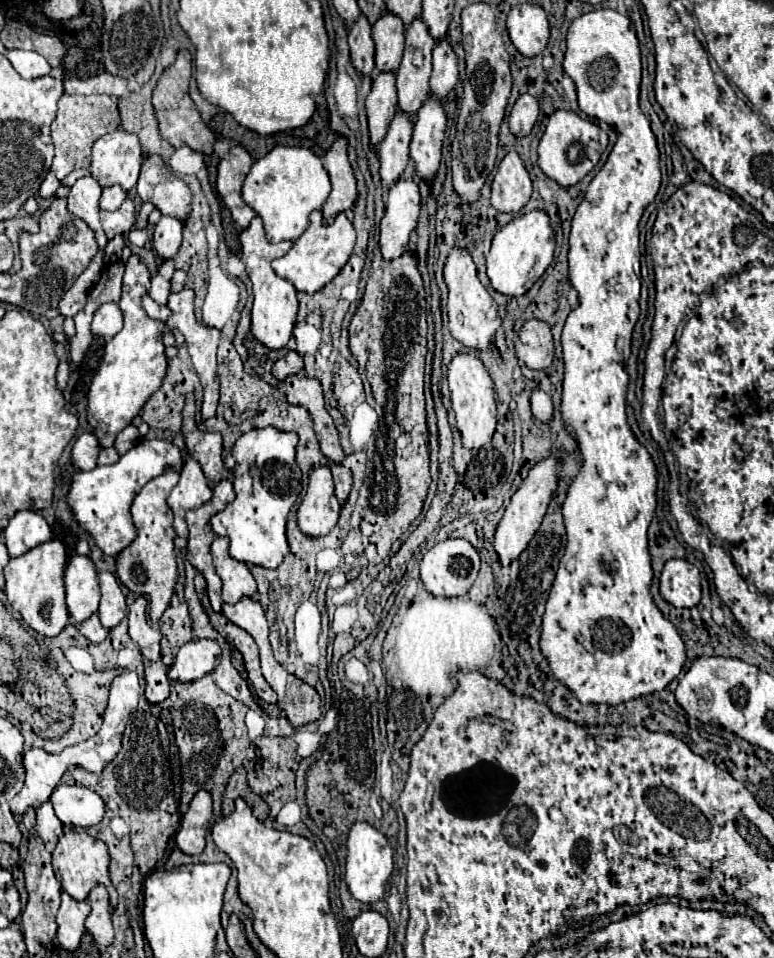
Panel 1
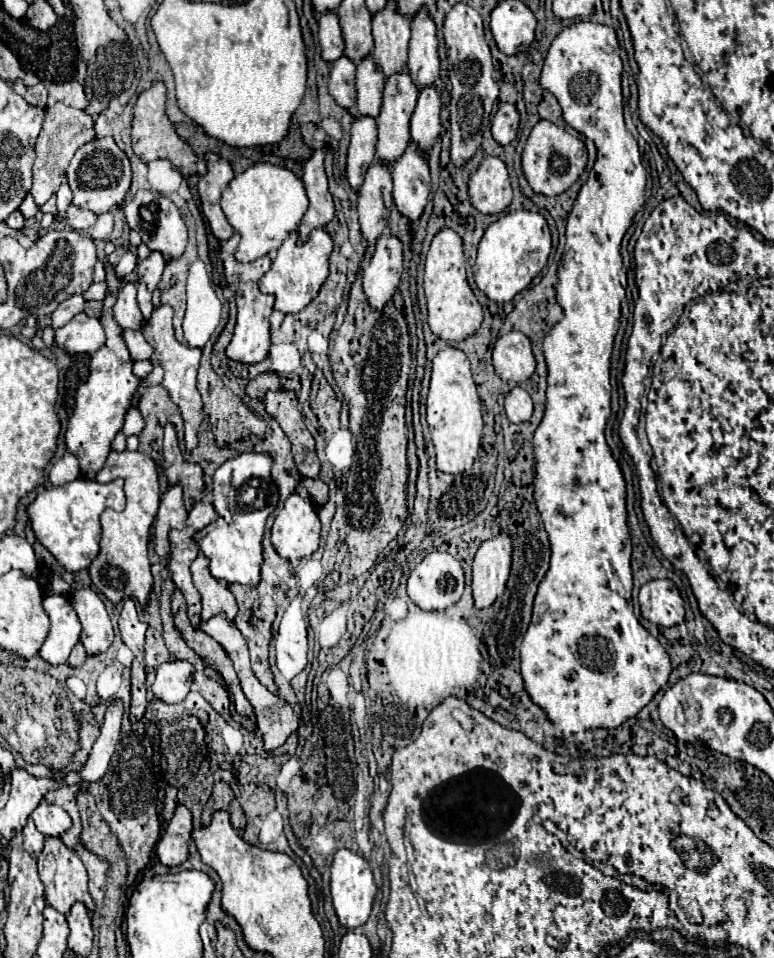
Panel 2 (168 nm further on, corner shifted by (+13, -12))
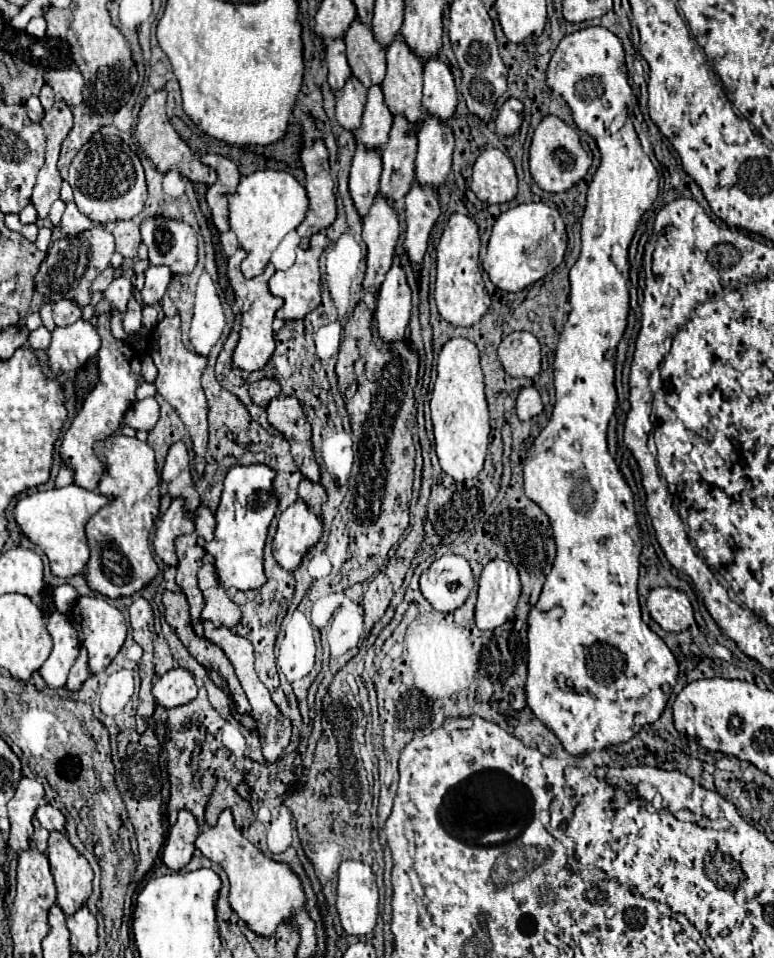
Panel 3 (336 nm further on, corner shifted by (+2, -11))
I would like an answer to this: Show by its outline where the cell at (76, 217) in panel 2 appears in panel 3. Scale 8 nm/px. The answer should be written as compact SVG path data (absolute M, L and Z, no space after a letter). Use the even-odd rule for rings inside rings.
M67 203L67 209L65 209L61 223L59 223L61 233L63 235L79 235L81 231L91 229L91 227L95 227L95 223L89 217L85 217L83 213L79 213L75 203Z

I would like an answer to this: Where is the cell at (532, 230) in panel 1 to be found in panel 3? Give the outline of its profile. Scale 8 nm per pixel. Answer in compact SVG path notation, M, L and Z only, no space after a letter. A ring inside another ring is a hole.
M523 203L507 209L497 217L487 255L483 259L483 269L495 287L515 293L541 279L545 273L553 271L563 261L565 249L567 233L559 211L547 203Z

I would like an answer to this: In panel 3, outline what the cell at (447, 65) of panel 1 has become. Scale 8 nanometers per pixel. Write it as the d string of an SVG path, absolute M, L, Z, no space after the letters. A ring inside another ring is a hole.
M425 117L417 133L415 181L427 187L441 187L451 171L453 133L449 125L439 125L435 117Z

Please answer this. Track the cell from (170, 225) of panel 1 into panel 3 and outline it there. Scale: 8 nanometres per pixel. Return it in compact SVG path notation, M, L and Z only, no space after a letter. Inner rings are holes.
M163 265L161 267L149 267L145 271L145 287L141 291L143 307L159 303L169 281L171 281L171 271L167 267L163 267Z

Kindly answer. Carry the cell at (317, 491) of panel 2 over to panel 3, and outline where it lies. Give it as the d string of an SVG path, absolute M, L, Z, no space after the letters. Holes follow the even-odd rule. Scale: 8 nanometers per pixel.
M303 479L297 487L297 495L309 505L309 507L317 507L321 503L327 501L327 491L319 485L319 483L311 483L307 479Z

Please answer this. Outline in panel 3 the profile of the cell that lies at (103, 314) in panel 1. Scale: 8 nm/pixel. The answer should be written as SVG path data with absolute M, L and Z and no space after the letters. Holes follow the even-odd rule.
M79 319L67 327L55 327L51 333L51 345L47 349L47 367L55 375L79 369L89 357L93 357L101 347L95 325Z

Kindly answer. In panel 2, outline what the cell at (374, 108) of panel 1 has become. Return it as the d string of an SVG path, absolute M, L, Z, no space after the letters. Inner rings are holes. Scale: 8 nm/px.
M358 116L352 122L348 166L346 166L346 176L354 190L360 188L364 172L372 164L374 154L376 154L376 120L372 116Z

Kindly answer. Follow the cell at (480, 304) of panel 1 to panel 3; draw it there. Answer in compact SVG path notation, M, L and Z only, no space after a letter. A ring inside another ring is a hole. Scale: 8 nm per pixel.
M453 213L445 223L439 247L437 247L437 283L435 301L443 319L457 327L469 327L477 323L491 305L491 297L485 291L481 269L479 269L479 233L477 223L463 215Z

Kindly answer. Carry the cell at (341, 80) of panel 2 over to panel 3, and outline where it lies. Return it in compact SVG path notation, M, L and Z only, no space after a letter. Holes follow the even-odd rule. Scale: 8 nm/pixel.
M351 77L347 85L339 93L335 93L335 97L337 97L335 117L339 125L351 133L357 131L361 125L361 115L367 101L367 89L363 89L363 85L359 85L355 77Z

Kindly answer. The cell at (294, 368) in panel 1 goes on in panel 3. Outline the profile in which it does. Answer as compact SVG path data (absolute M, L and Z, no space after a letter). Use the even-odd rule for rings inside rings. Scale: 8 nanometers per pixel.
M261 379L249 385L249 397L259 407L267 407L269 401L275 399L279 393L281 393L281 387L275 379Z

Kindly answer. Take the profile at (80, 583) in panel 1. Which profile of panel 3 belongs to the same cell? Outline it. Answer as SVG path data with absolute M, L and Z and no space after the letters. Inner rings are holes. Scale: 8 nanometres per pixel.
M53 613L47 619L47 633L53 639L53 651L49 659L39 669L45 685L49 689L65 687L69 669L73 667L77 655L79 655L79 637L73 627L73 623L67 619L67 615Z

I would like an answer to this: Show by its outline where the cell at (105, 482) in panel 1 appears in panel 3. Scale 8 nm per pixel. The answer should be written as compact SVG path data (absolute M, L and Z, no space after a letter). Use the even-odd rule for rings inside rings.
M67 485L61 489L45 489L45 491L37 491L33 495L21 497L13 507L13 517L21 533L29 537L29 541L35 543L47 555L51 573L55 577L69 579L73 575L79 575L87 565L89 549L87 549L87 537L85 537L83 525L103 505L107 505L107 501L111 499L95 491L85 491L85 489L79 489L77 485Z

